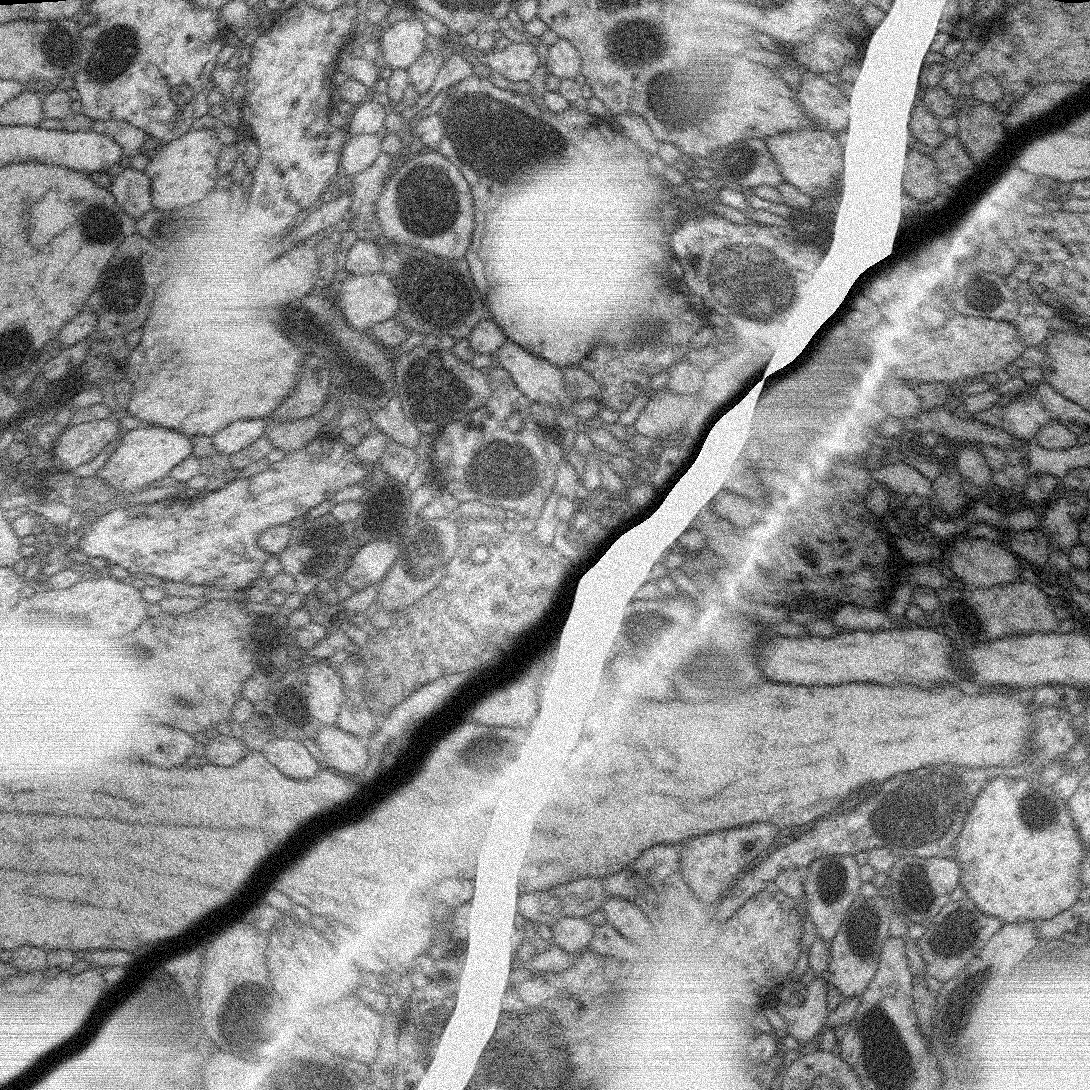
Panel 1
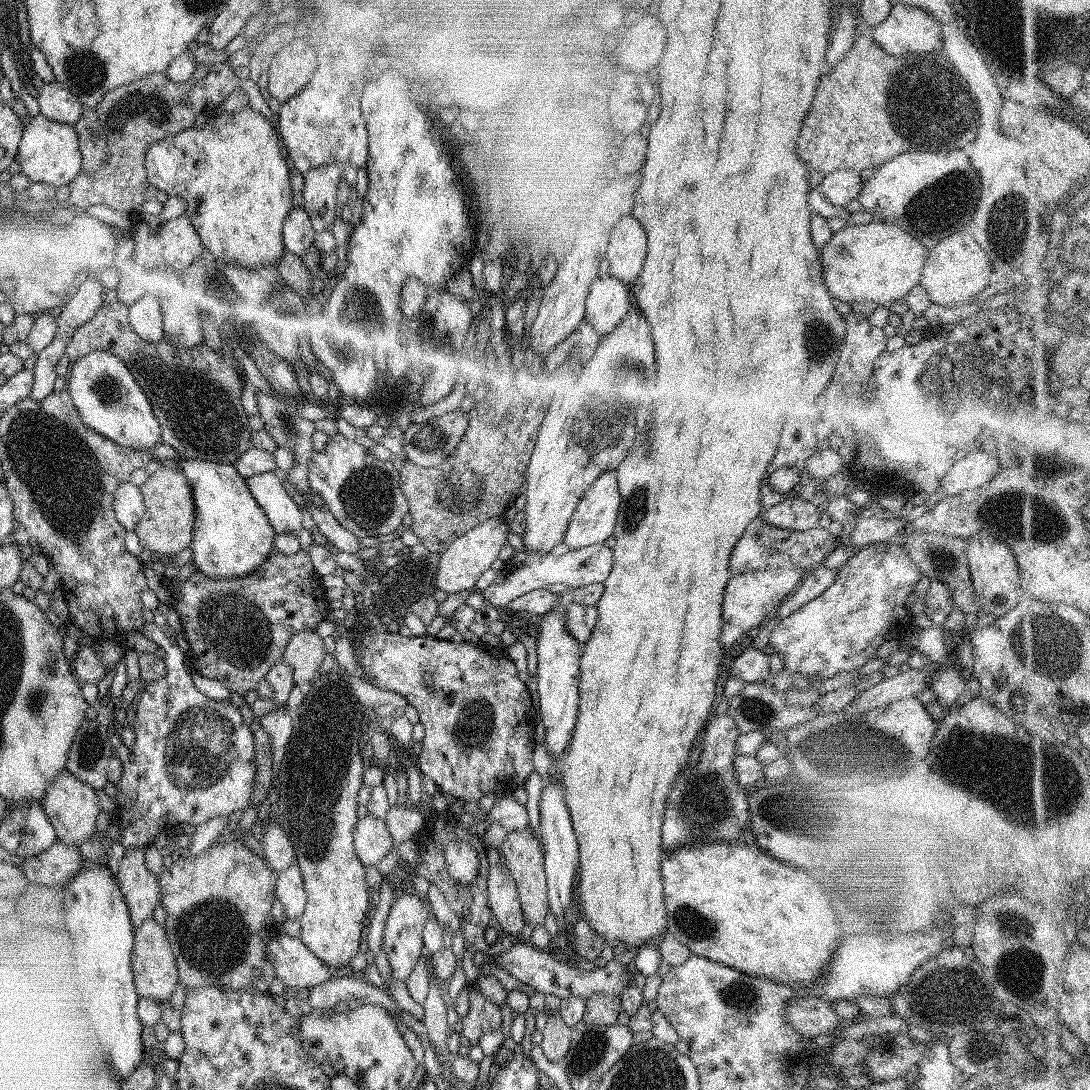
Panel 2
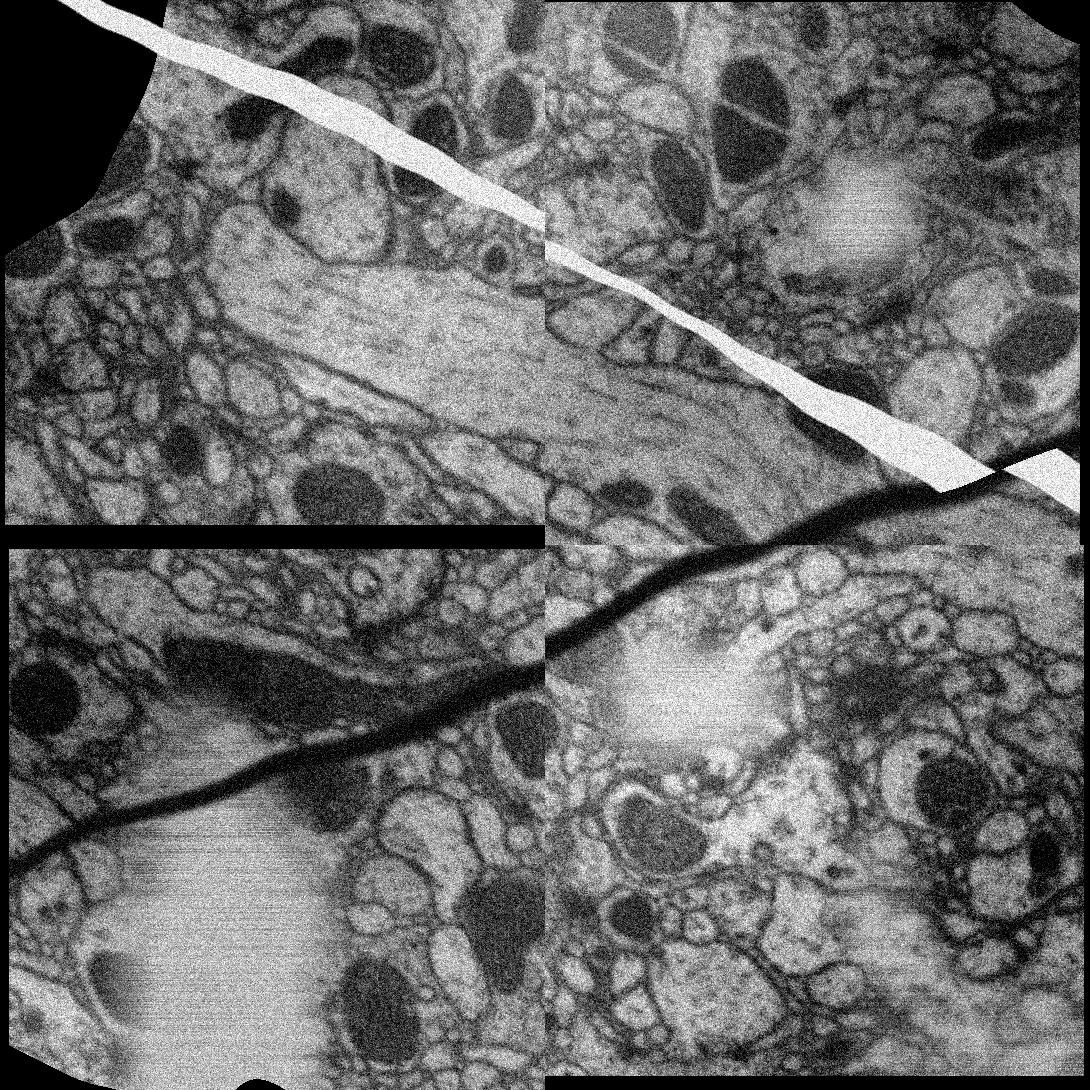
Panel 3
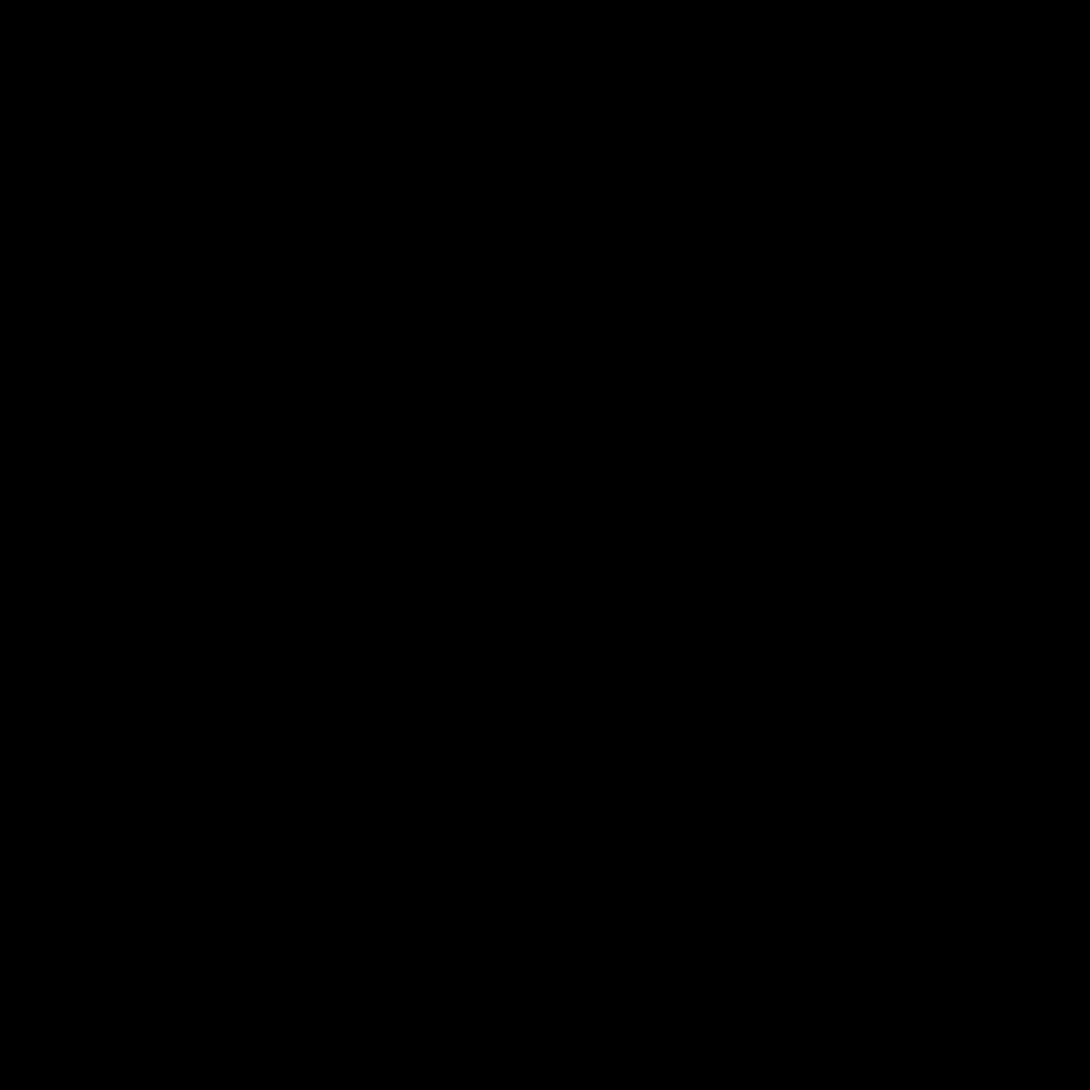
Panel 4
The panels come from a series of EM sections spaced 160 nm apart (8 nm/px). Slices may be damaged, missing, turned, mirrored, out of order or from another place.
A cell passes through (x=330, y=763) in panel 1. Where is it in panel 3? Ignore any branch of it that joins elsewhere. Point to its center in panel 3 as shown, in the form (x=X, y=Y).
(x=778, y=593)

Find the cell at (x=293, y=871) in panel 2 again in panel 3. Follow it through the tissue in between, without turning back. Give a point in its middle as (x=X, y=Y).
(x=94, y=635)

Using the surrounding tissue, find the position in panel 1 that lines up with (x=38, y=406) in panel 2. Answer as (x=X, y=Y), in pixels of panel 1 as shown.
(x=436, y=126)

